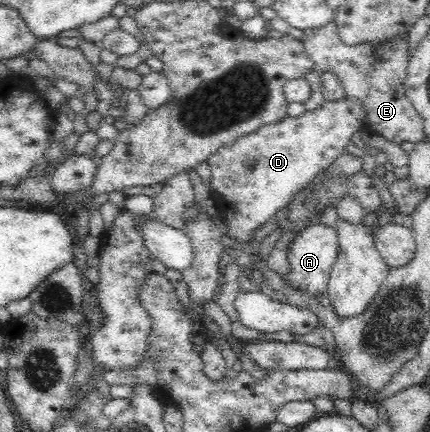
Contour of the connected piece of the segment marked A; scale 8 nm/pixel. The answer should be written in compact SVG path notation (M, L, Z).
M312 221L304 229L300 229L296 236L293 237L287 249L287 261L289 269L287 273L280 274L286 288L294 288L304 292L310 298L320 297L327 293L327 285L331 274L332 265L338 253L338 238L336 231L330 226Z

